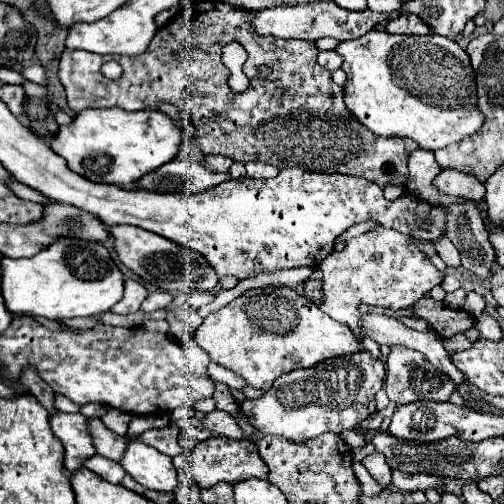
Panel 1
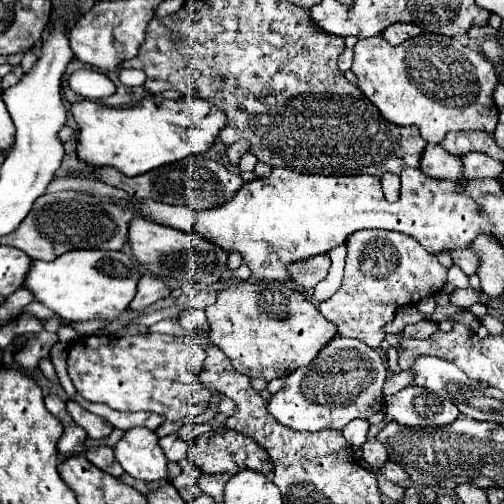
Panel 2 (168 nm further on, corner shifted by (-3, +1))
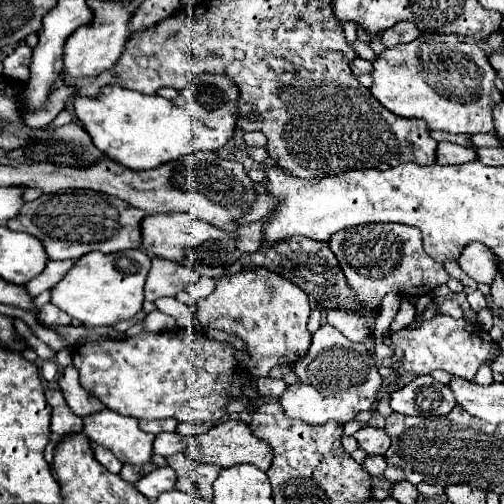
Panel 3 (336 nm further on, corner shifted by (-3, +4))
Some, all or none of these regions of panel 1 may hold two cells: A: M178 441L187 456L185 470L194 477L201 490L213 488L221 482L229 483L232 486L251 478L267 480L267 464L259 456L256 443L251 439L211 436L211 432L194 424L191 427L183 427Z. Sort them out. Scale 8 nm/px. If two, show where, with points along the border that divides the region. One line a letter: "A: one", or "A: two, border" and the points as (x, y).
A: two, border (212, 436), (202, 440), (185, 453)

